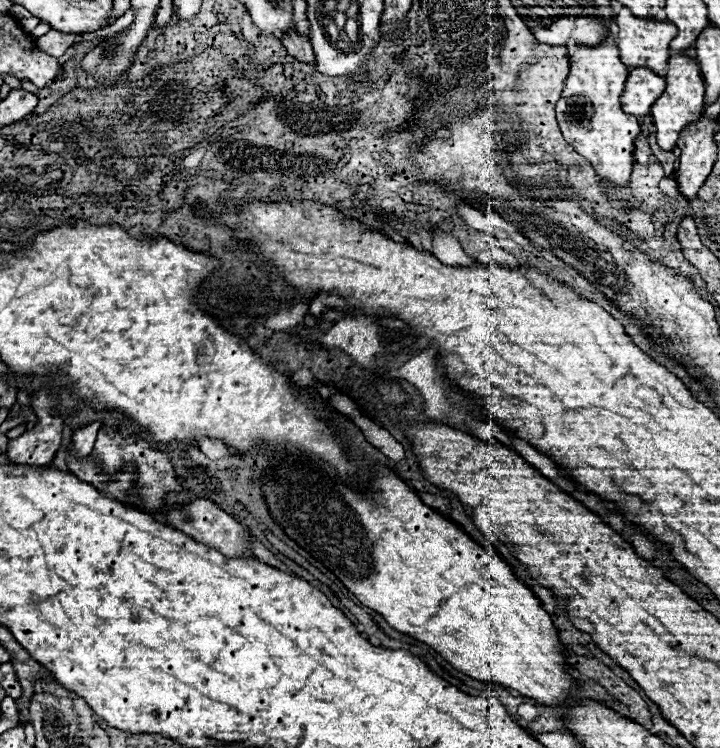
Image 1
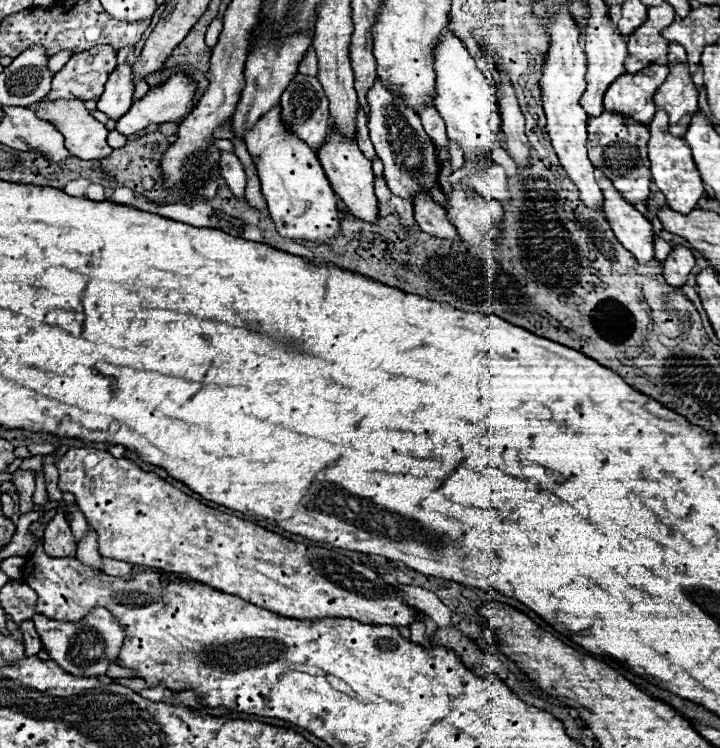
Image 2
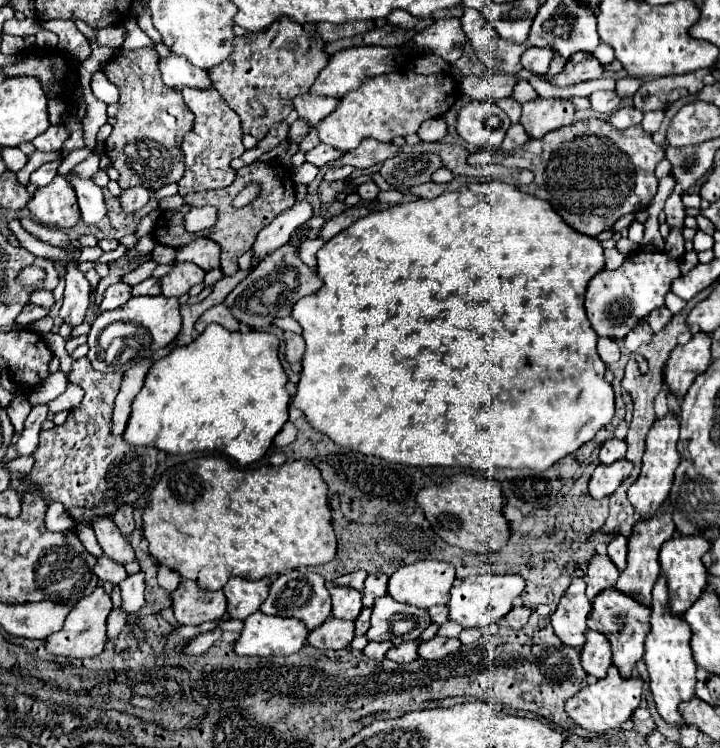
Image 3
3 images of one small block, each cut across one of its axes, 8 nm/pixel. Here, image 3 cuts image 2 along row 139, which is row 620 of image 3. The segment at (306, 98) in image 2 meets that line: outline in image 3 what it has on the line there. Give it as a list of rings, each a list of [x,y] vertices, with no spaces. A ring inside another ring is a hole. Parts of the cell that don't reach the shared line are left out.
[[[292,570],[288,574],[278,576],[278,580],[270,586],[270,596],[260,606],[260,610],[262,612],[276,612],[278,616],[298,618],[306,624],[308,632],[312,632],[314,628],[318,628],[318,624],[326,622],[324,610],[328,610],[328,618],[330,618],[330,592],[328,592],[328,586],[322,576],[318,576],[314,572]]]

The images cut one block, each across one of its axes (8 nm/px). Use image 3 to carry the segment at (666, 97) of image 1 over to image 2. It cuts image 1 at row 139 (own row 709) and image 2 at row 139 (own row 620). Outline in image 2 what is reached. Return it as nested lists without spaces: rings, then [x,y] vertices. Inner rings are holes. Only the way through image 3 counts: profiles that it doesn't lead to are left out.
[[[658,110],[654,120],[648,124],[650,130],[650,142],[648,142],[648,158],[650,158],[650,170],[652,170],[652,180],[660,188],[660,192],[666,196],[666,202],[672,210],[680,214],[690,214],[696,210],[698,200],[704,196],[704,186],[700,180],[700,174],[694,166],[690,146],[686,138],[672,138],[668,130],[668,118],[664,110]]]

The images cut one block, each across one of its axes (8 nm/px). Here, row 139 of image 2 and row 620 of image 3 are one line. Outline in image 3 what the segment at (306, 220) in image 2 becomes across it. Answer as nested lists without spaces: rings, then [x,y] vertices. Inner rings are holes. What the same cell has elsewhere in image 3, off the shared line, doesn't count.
[[[250,614],[234,644],[238,656],[288,656],[304,646],[308,630],[296,618]]]

